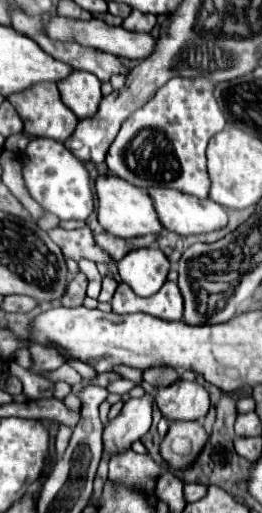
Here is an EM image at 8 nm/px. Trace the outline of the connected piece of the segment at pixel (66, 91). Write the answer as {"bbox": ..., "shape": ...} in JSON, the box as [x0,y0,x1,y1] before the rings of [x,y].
{"bbox":[57,69,103,119],"shape":[[[73,69],[73,73],[69,73],[69,81],[61,81],[61,85],[57,87],[63,103],[79,119],[91,117],[97,111],[99,101],[103,99],[101,81],[95,75],[85,73],[81,69]]]}

